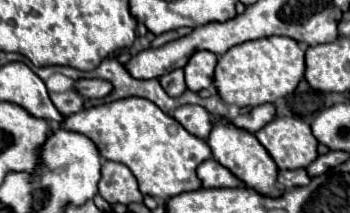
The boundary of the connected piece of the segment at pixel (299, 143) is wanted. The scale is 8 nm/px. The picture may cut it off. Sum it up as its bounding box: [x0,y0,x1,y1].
[255,117,317,169]

